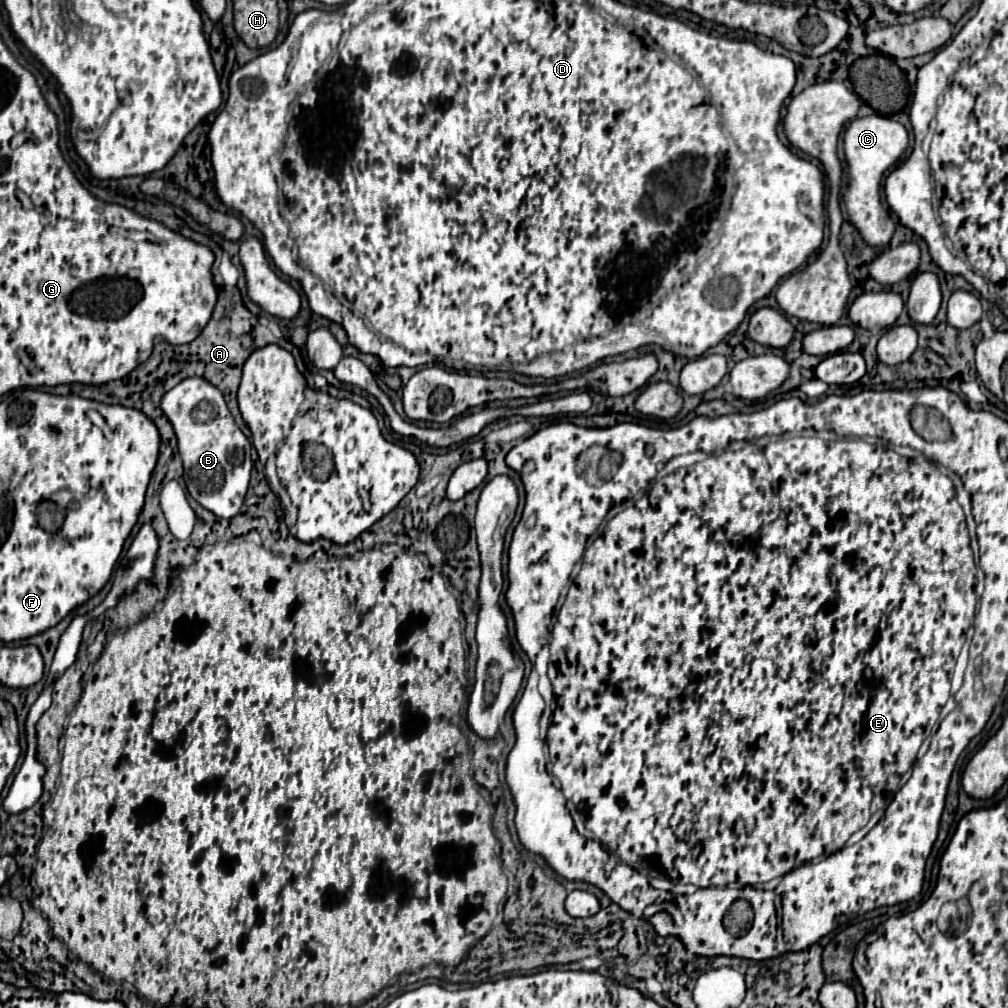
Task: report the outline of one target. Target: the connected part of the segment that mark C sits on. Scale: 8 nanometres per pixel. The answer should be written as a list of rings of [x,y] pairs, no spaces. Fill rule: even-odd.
[[[872,114],[866,118],[856,118],[844,132],[844,154],[850,170],[850,180],[844,192],[846,210],[850,222],[858,228],[864,242],[872,248],[888,246],[894,234],[896,226],[880,202],[880,180],[882,174],[906,154],[906,150],[908,150],[906,128],[888,116]]]

